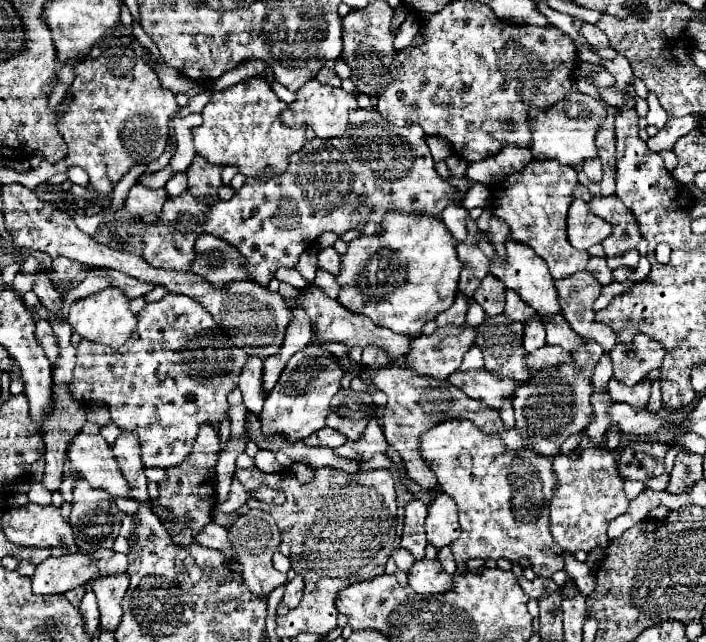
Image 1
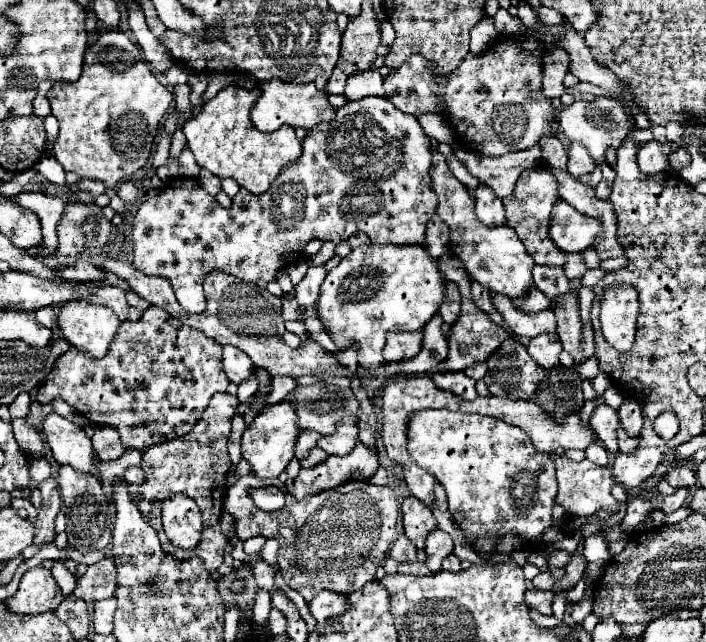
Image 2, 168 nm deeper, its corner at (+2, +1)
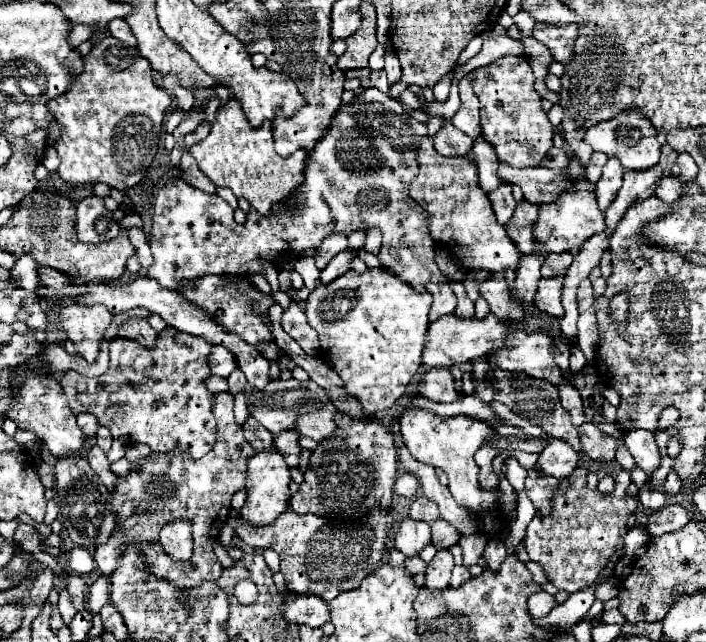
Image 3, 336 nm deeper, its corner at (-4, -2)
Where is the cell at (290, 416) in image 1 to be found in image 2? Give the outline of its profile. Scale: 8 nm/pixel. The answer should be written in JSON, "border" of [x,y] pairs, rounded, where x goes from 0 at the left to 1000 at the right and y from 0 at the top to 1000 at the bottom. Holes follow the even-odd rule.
{"border":[[[412,626],[375,632],[373,642],[356,660],[350,660],[341,685],[341,710],[353,720],[356,726],[353,735],[361,738],[364,745],[392,745],[415,713],[415,695],[421,676],[424,676],[421,645]]]}

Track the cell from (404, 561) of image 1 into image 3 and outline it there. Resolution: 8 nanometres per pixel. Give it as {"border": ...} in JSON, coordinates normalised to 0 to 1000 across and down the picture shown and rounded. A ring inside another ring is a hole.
{"border":[[[574,808],[565,818],[565,827],[559,833],[559,852],[574,868],[588,868],[596,861],[596,855],[610,843],[610,824],[599,812]]]}

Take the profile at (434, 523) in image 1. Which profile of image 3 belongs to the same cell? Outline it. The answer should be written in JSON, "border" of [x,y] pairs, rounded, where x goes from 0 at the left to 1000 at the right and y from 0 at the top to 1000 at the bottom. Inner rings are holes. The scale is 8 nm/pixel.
{"border":[[[636,855],[619,858],[619,864],[613,868],[613,874],[605,883],[605,896],[602,896],[602,911],[608,917],[630,917],[636,911],[636,899],[639,899],[639,886],[642,886],[642,864]]]}

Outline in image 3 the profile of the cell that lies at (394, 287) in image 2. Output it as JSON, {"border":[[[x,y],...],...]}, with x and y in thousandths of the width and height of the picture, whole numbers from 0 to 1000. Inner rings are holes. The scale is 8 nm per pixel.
{"border":[[[523,416],[517,425],[494,419],[466,444],[449,441],[446,453],[438,460],[438,475],[432,481],[438,506],[452,519],[458,559],[480,581],[489,593],[492,615],[506,618],[514,628],[520,646],[534,646],[554,637],[559,625],[574,615],[576,597],[588,587],[596,569],[596,547],[602,534],[602,519],[608,509],[608,478],[613,463],[605,453],[591,453],[579,441],[568,438],[562,428],[540,416]]]}

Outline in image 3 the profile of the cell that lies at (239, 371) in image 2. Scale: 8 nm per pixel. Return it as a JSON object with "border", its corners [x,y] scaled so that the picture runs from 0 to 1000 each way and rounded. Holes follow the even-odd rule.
{"border":[[[316,537],[302,540],[296,553],[296,569],[299,569],[302,584],[319,587],[319,590],[336,575],[336,562],[330,562],[330,550],[324,550],[324,544],[319,544]]]}

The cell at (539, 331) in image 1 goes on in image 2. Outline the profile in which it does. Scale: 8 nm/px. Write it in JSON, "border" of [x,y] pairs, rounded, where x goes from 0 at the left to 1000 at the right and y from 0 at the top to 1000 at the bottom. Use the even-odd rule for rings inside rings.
{"border":[[[763,520],[758,526],[749,530],[749,555],[763,567],[769,570],[772,576],[780,576],[780,573],[789,573],[792,570],[792,548],[795,548],[795,533],[780,526],[780,520]]]}

